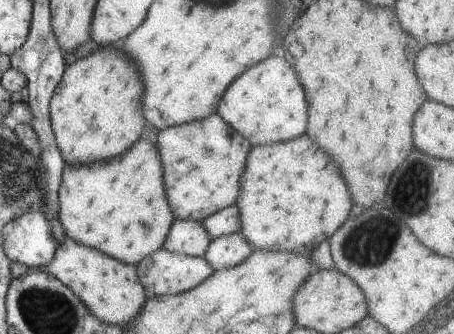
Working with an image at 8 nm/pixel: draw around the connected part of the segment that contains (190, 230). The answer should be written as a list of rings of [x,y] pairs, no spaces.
[[[174,219],[162,247],[171,253],[201,257],[210,241],[207,231],[201,227],[199,221]]]

